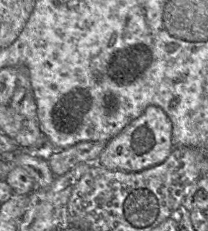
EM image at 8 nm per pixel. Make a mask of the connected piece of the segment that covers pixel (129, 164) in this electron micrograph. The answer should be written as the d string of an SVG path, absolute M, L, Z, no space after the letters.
M150 105L106 144L96 163L109 171L143 171L166 160L173 148L171 137L172 125L169 118L160 107Z

